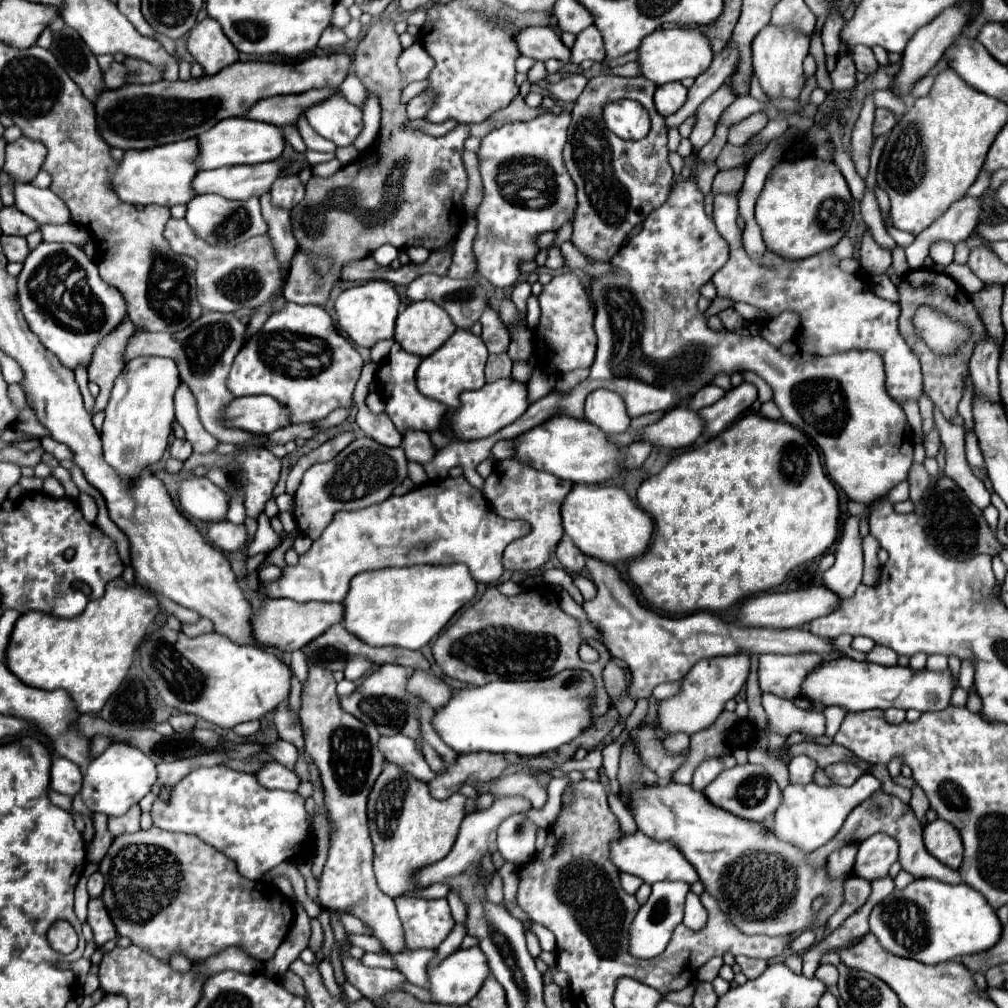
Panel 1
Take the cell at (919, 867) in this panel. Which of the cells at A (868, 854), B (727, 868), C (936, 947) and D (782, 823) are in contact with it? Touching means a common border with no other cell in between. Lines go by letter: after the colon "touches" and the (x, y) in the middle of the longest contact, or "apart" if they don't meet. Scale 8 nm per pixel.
A: touches (888, 835)
B: touches (814, 864)
C: touches (938, 879)
D: touches (845, 819)

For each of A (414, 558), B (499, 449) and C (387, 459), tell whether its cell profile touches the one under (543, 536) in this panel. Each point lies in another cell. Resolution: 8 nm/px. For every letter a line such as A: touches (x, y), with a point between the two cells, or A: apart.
A: touches (507, 519)
B: touches (505, 459)
C: apart

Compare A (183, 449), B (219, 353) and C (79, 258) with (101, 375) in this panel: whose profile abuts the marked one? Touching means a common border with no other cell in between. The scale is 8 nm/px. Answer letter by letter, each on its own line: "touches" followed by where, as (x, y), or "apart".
A: apart
B: touches (126, 345)
C: touches (101, 339)

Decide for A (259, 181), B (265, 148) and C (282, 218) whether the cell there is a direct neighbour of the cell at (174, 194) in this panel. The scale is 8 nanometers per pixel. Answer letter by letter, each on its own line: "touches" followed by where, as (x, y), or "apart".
A: touches (191, 185)
B: touches (196, 155)
C: apart

